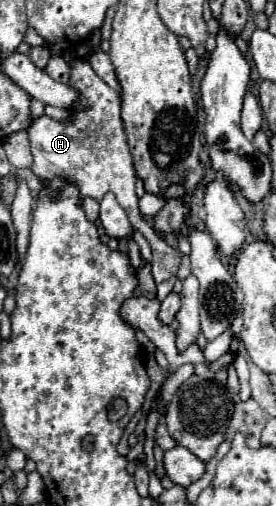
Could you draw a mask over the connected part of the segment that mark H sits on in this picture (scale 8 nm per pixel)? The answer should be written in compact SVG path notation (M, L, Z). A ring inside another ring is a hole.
M78 58L72 62L70 68L70 86L80 92L80 100L72 110L72 116L68 122L56 122L48 116L42 116L32 122L28 128L30 134L30 146L34 154L32 170L34 174L48 182L54 176L64 176L70 182L74 182L80 188L80 196L102 200L106 192L114 192L118 204L126 210L128 220L134 230L142 232L142 236L148 240L152 248L152 276L156 284L168 280L178 272L180 266L180 252L176 252L174 246L170 246L164 236L160 236L140 214L138 210L138 196L134 190L136 172L132 164L132 154L128 150L126 132L120 118L120 94L112 90L104 80L96 76L92 66Z

